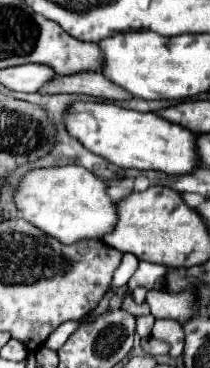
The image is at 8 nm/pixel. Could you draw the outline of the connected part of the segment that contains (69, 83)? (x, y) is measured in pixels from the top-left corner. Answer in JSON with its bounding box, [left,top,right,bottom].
[39,72,131,100]

